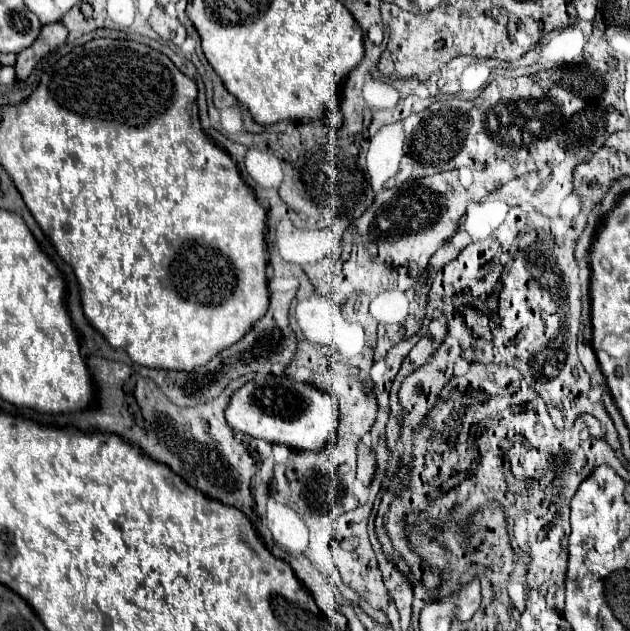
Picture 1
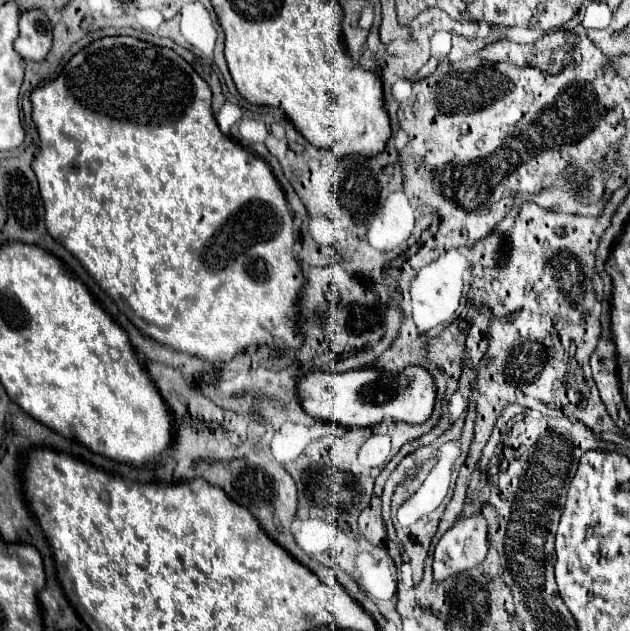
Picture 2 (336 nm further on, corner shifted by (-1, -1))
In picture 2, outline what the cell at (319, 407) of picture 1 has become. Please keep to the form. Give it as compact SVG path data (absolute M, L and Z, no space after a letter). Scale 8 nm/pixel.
M421 365L403 367L397 375L375 367L361 367L343 373L309 373L299 379L299 399L303 409L323 421L343 423L351 429L371 427L383 421L425 423L435 407L437 385Z

